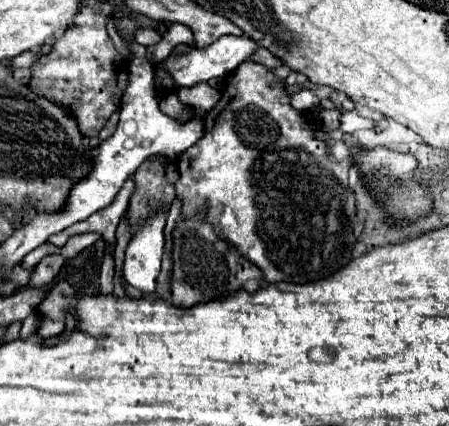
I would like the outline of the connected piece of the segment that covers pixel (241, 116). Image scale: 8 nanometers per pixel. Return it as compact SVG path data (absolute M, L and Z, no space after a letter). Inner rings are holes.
M244 61L228 79L226 87L222 89L222 97L216 103L214 109L208 111L204 119L204 137L192 145L188 151L184 151L178 159L178 171L180 179L176 181L176 197L182 199L182 215L194 215L200 205L208 203L208 221L214 225L216 235L224 241L228 241L232 247L236 247L246 259L256 263L262 271L268 283L278 283L278 281L288 281L288 283L308 283L308 281L318 281L324 277L334 275L336 269L344 267L352 259L352 247L356 243L354 231L352 231L352 219L356 217L356 201L354 193L348 187L348 171L350 171L350 159L346 161L330 161L326 157L326 145L324 141L318 141L314 137L314 119L310 119L306 113L300 113L292 109L290 105L290 95L284 93L282 79L270 73L268 67L262 67L258 63ZM270 81L278 81L278 85L270 87Z

